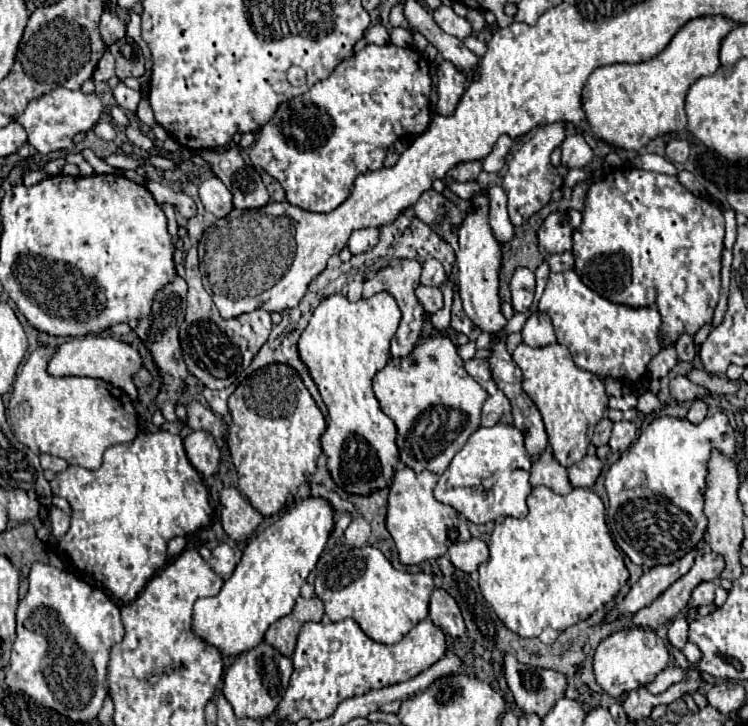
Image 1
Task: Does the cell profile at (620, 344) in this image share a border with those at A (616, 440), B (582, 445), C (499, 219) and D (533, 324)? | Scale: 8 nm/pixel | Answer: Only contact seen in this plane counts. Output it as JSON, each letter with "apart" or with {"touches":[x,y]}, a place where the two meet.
{"A":"apart","B":{"touches":[575,362]},"C":"apart","D":{"touches":[551,323]}}

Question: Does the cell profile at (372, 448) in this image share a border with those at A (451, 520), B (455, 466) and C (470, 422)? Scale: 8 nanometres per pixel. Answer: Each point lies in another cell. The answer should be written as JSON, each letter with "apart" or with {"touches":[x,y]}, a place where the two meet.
{"A":{"touches":[393,475]},"B":"apart","C":{"touches":[383,411]}}

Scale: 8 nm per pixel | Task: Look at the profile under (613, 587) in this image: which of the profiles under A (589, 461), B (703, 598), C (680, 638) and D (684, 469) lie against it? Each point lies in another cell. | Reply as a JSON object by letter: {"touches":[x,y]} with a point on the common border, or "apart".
{"A":{"touches":[582,487]},"B":"apart","C":"apart","D":{"touches":[611,534]}}

